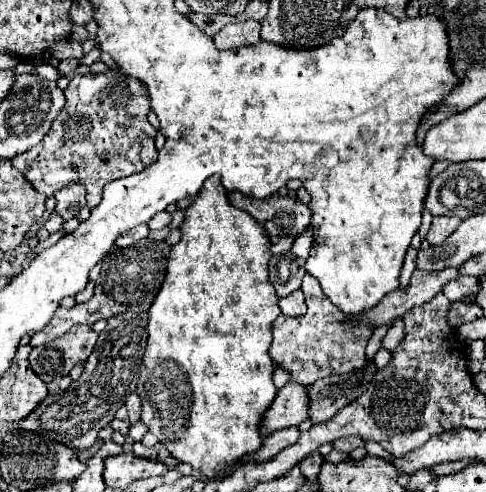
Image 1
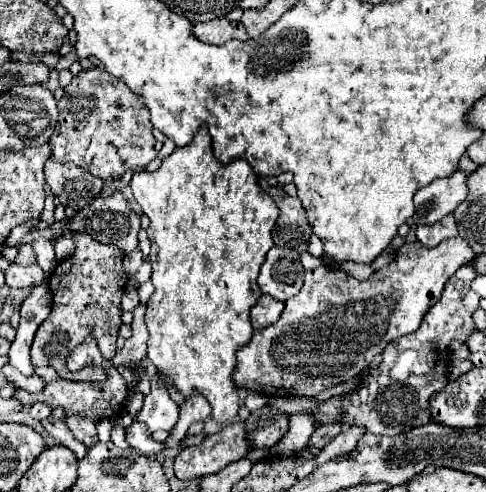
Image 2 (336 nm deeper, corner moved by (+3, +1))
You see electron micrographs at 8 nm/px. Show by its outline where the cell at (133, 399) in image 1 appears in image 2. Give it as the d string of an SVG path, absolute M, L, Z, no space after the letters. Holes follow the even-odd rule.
M152 379L152 391L144 397L144 407L138 413L138 421L146 423L150 431L166 429L170 431L178 423L178 405L170 399L164 387L158 385L160 379Z

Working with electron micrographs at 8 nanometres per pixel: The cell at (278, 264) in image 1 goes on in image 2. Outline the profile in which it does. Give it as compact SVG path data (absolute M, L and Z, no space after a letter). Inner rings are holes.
M272 247L256 279L260 291L278 301L288 301L302 289L304 267L298 259L298 251Z

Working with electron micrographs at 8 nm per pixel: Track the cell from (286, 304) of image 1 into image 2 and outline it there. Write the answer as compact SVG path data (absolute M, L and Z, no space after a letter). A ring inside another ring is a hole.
M262 295L262 297L258 299L258 303L250 309L250 319L252 319L254 331L264 329L264 327L276 323L278 317L280 317L280 313L282 313L282 309L284 309L284 303L276 301L276 299L272 299L272 297L264 297L264 295Z

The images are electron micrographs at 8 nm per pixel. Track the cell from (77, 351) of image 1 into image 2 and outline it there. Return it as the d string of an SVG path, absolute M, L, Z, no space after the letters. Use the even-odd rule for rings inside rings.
M72 233L72 237L76 251L72 257L58 261L58 265L50 273L48 289L52 293L52 311L38 327L30 351L34 367L50 365L64 379L72 377L66 367L68 355L90 333L96 335L98 349L106 359L112 359L116 355L116 339L122 327L120 297L128 281L122 265L124 253L120 253L120 249L116 249L114 245L96 243L96 239L88 237L86 233Z

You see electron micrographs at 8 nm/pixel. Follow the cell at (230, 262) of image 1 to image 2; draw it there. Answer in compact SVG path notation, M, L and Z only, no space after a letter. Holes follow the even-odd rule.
M202 125L196 131L196 137L186 145L176 149L172 155L162 159L162 165L156 171L138 171L134 173L132 181L132 195L136 199L136 203L140 203L142 211L148 215L150 225L148 225L148 239L152 243L152 251L150 251L150 263L152 263L152 283L154 283L154 293L148 299L148 307L146 307L146 327L150 331L150 339L148 339L148 359L158 367L158 375L164 381L166 387L176 385L184 397L190 397L194 391L202 393L210 405L212 405L212 419L216 419L218 423L232 423L236 413L238 413L238 393L236 393L236 385L232 381L232 371L236 369L236 351L240 347L244 347L250 337L252 337L252 325L250 325L250 317L248 317L248 309L250 305L254 305L258 301L258 297L262 295L258 285L256 285L256 277L260 271L260 265L264 263L264 257L268 253L268 249L274 245L272 241L272 227L280 215L278 205L262 191L262 187L258 185L258 175L252 171L252 167L248 165L248 161L244 159L234 159L228 165L220 163L214 153L212 153L212 145L210 145L210 133L208 129Z

